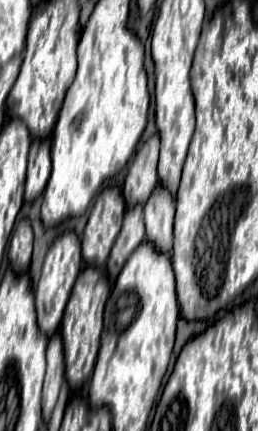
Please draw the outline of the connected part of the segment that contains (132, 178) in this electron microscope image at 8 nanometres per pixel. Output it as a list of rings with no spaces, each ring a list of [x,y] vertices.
[[[158,135],[148,139],[136,151],[124,183],[124,201],[128,209],[132,209],[134,205],[144,205],[152,195],[154,187],[158,185],[158,171],[156,171],[158,153],[160,153]]]

